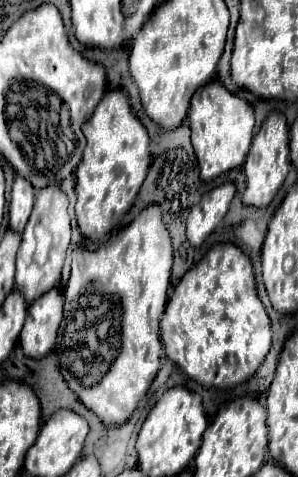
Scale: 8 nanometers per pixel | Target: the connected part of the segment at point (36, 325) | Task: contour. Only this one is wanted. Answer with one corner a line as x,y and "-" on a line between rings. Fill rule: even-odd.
55,287
41,295
27,311
25,327
19,337
23,353
31,359
47,357
55,347
61,321
63,321
63,295

